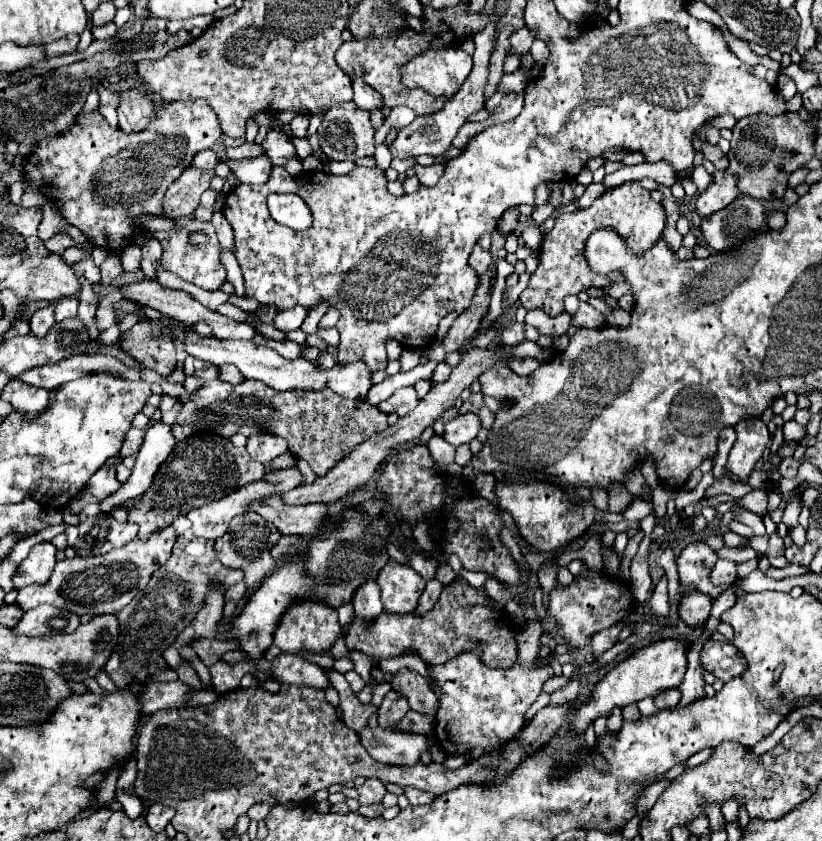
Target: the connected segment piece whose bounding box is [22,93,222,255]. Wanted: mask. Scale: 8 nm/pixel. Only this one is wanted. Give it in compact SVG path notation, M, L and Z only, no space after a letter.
M150 93L150 101L154 101L156 117L144 127L144 131L126 135L120 129L114 129L106 123L102 113L94 109L92 113L80 113L76 121L56 137L44 137L44 141L36 143L36 149L30 153L28 161L24 159L24 179L30 185L52 187L52 199L60 211L60 217L80 229L88 241L96 247L102 247L110 255L126 249L130 239L134 239L142 229L132 221L134 217L146 213L152 217L168 217L162 209L162 197L166 189L180 177L180 173L192 163L194 155L202 149L212 147L216 139L220 139L220 125L216 113L208 107L206 101L164 101L160 95Z

